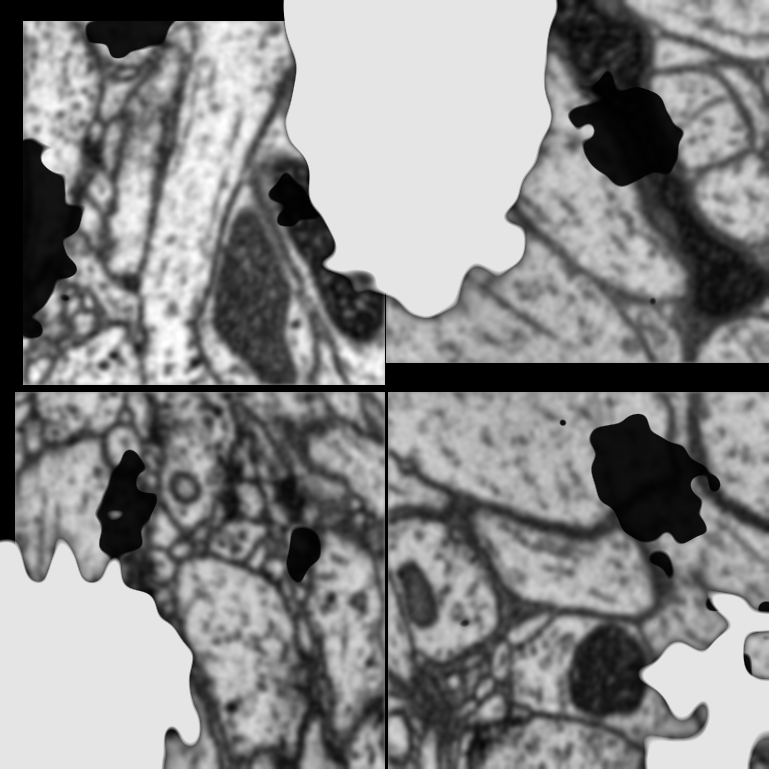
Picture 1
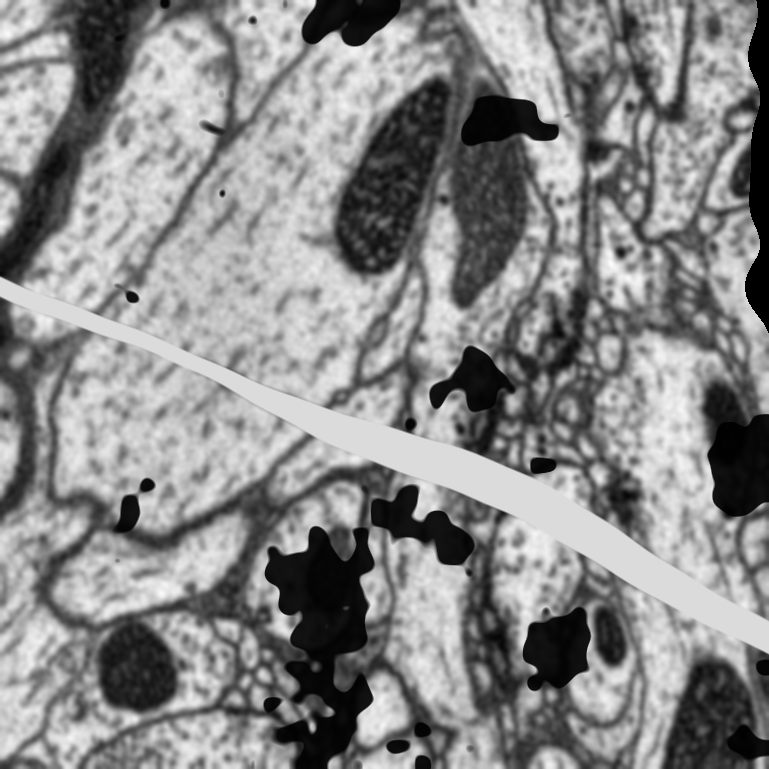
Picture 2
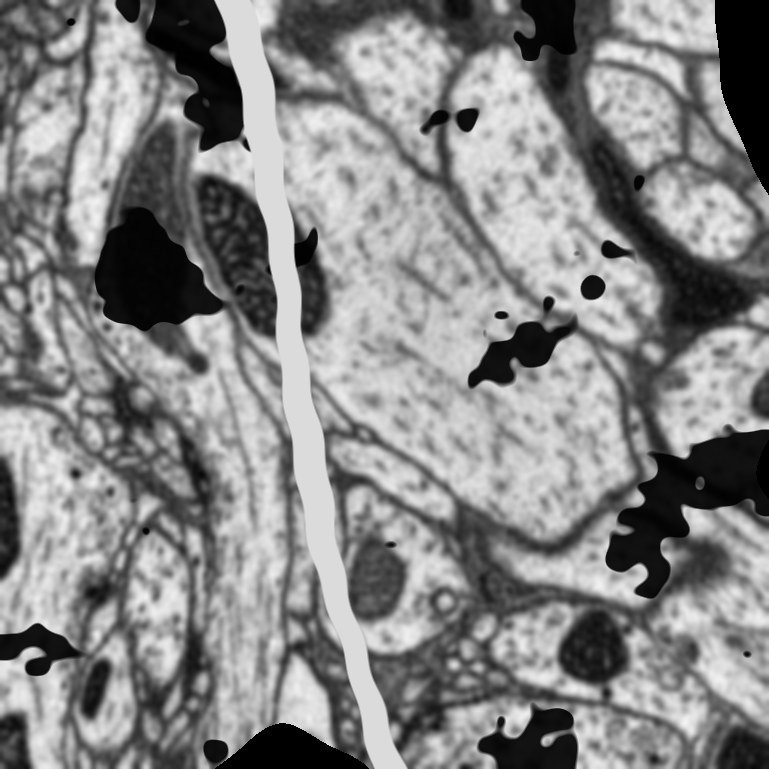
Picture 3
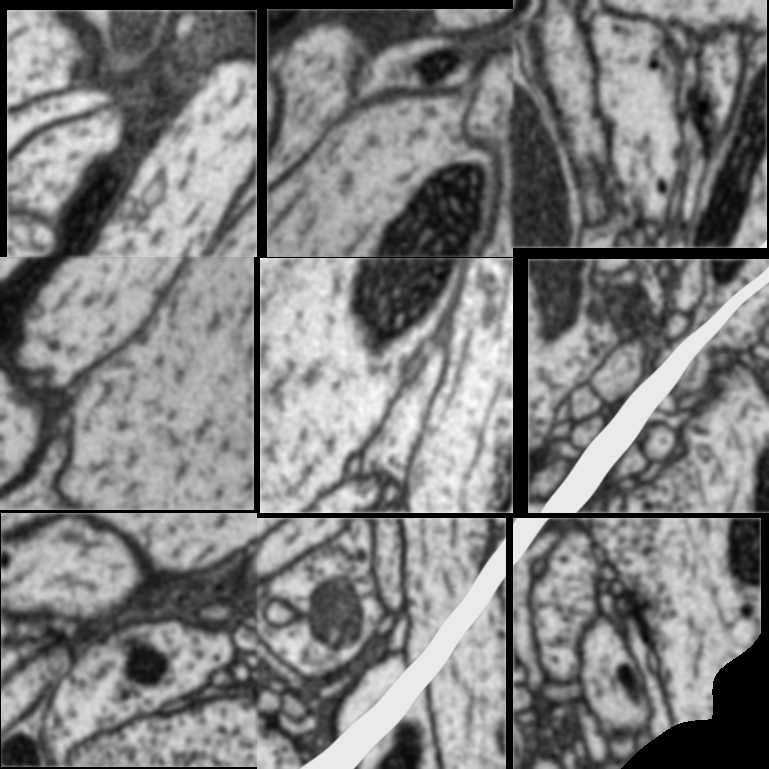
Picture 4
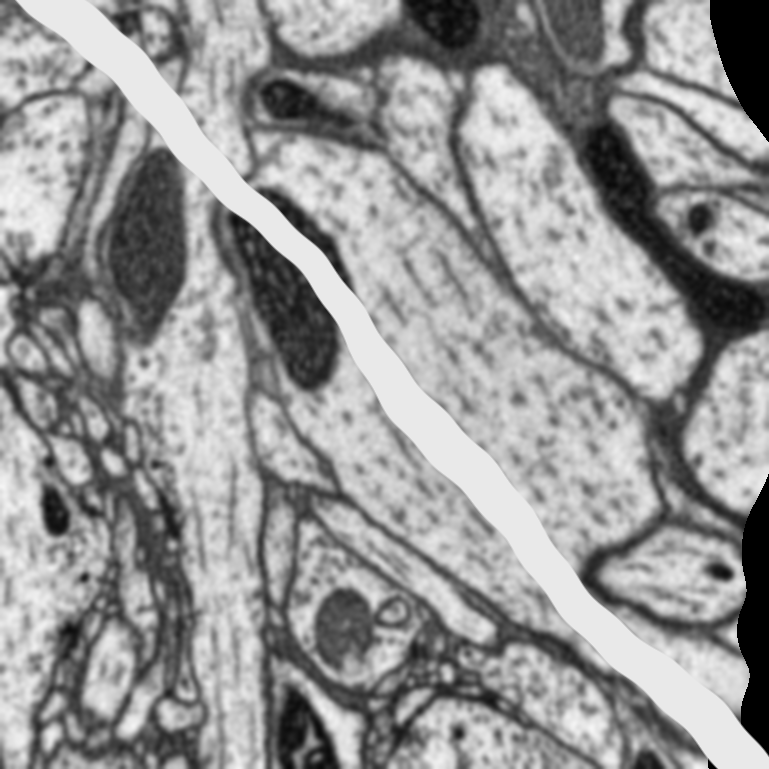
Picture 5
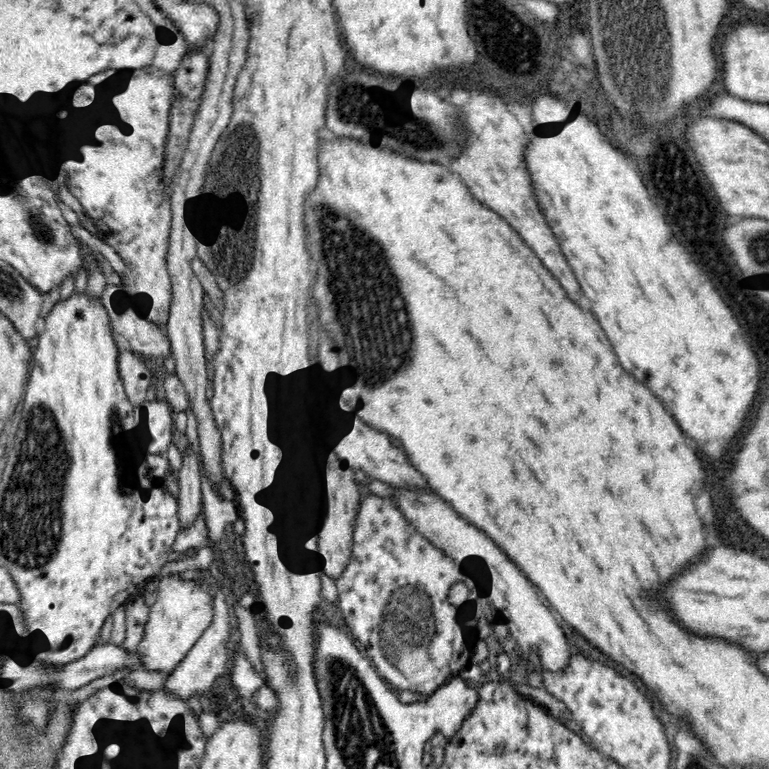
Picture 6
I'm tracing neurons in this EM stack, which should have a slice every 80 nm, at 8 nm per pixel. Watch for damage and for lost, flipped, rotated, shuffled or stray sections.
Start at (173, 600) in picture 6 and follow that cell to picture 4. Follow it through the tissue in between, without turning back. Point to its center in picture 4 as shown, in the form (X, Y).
(613, 692)

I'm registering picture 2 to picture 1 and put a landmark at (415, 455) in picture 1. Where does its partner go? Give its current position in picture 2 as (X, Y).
(332, 388)

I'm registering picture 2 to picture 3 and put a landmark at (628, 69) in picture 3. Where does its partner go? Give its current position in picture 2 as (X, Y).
(14, 77)

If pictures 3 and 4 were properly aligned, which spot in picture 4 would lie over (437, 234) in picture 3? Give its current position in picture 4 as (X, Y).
(250, 239)

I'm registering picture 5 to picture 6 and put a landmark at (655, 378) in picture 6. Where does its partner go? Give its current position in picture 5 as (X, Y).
(604, 358)

